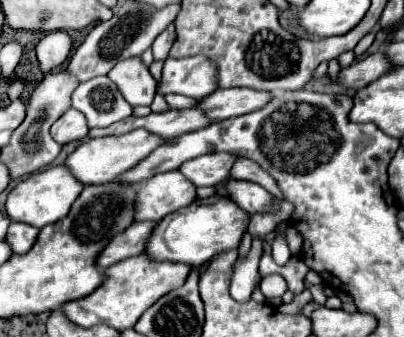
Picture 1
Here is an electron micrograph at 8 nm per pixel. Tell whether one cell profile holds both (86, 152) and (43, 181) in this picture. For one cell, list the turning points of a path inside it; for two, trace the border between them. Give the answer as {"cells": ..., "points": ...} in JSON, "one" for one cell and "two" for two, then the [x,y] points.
{"cells":"two","points":[[64,164],[71,170],[71,173],[79,181],[82,181],[83,185],[86,186]]}

